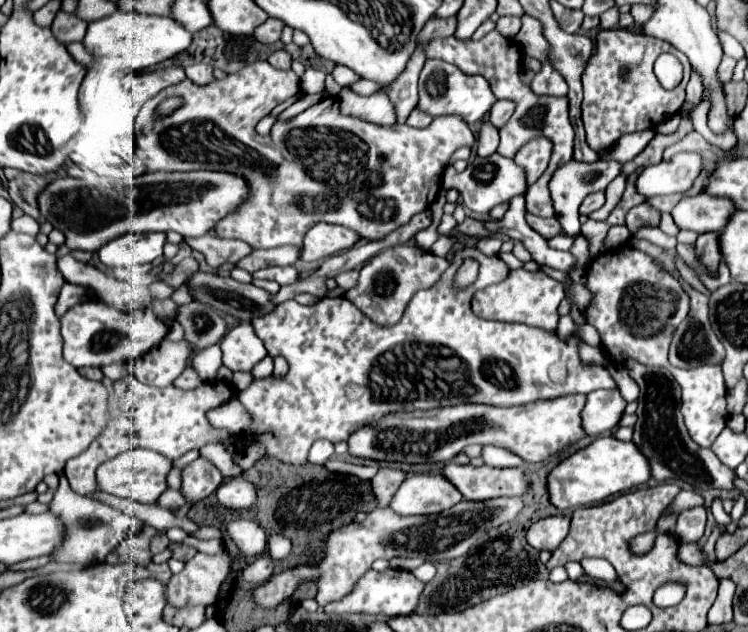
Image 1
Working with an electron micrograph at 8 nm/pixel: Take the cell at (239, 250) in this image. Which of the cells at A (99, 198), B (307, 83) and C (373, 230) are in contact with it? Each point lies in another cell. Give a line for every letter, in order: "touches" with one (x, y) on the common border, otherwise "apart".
A: touches (195, 237)
B: apart
C: touches (236, 239)

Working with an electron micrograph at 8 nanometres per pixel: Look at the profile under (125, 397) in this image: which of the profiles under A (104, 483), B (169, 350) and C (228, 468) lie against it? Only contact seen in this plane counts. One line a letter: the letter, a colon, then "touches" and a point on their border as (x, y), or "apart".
A: touches (124, 452)
B: touches (148, 384)
C: touches (208, 442)

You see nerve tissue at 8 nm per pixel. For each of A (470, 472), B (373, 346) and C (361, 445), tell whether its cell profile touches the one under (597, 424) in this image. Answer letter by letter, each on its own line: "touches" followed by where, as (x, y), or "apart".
A: apart
B: touches (600, 388)
C: touches (581, 417)

